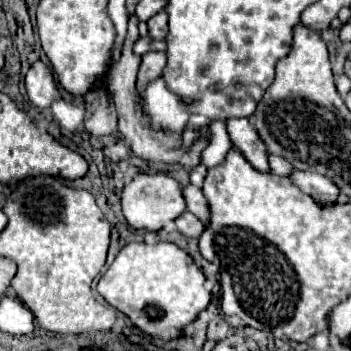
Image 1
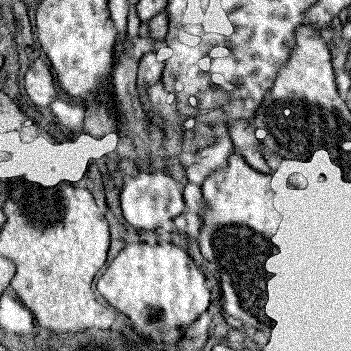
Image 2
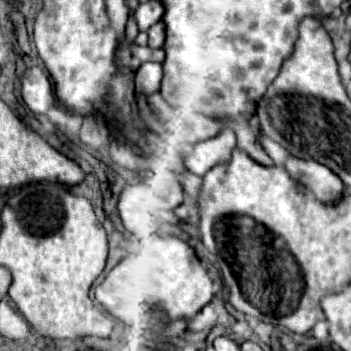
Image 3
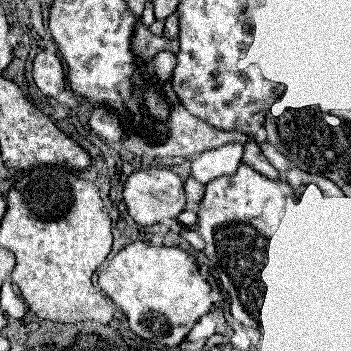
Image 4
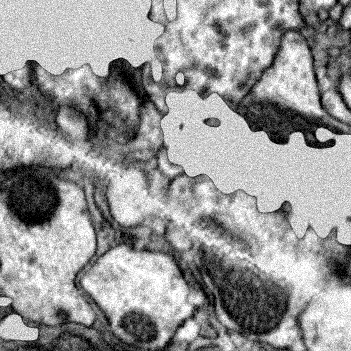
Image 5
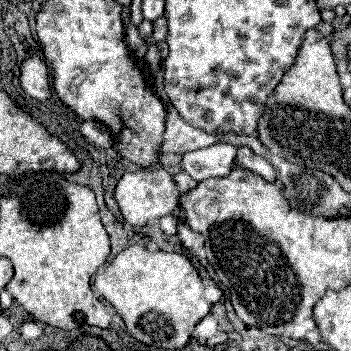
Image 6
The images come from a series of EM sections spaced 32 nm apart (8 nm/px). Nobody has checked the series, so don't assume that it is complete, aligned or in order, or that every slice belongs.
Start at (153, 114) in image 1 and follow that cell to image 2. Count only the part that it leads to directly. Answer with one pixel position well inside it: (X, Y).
(161, 100)

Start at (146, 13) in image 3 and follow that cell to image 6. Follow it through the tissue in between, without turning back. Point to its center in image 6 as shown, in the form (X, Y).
(154, 5)

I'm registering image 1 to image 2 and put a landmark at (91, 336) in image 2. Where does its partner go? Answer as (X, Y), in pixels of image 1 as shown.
(91, 336)

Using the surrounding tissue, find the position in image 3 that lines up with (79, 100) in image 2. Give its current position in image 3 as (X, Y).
(77, 109)

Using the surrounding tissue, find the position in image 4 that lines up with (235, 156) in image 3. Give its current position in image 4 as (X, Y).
(240, 167)

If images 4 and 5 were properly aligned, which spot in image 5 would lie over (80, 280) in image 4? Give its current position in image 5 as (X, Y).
(63, 283)

